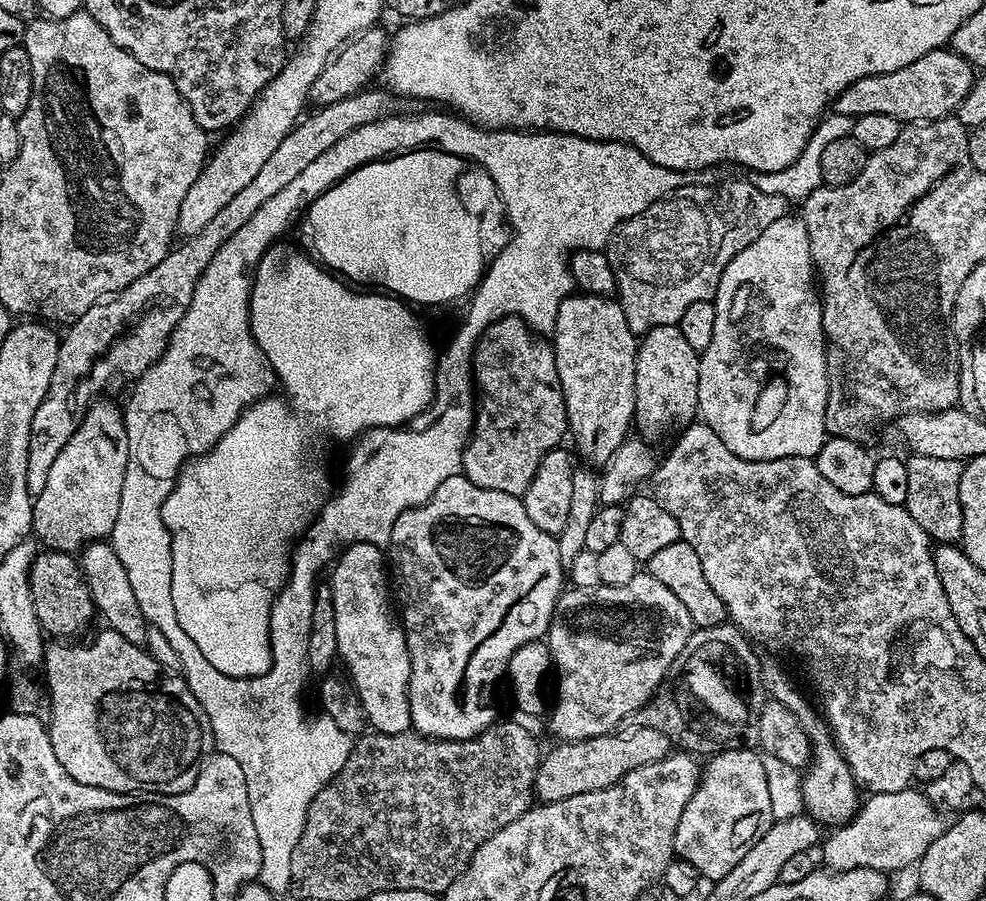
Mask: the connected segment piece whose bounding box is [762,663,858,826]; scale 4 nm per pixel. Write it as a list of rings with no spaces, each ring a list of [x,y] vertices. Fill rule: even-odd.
[[[767,663],[763,665],[762,679],[767,695],[771,699],[782,702],[782,706],[794,710],[798,722],[806,730],[810,741],[811,760],[803,773],[801,782],[801,796],[804,799],[803,811],[824,826],[827,824],[832,824],[831,826],[847,824],[858,811],[858,799],[856,800],[858,785],[853,780],[852,772],[848,769],[848,764],[842,758],[842,754],[836,749],[836,743],[832,741],[823,719],[818,715],[817,709],[813,705],[812,709],[800,697],[795,686],[774,665]]]

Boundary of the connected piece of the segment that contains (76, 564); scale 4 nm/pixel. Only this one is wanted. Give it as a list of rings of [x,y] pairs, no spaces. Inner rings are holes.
[[[44,550],[32,563],[32,597],[38,610],[40,627],[52,638],[76,638],[92,624],[96,603],[79,559],[71,552]]]

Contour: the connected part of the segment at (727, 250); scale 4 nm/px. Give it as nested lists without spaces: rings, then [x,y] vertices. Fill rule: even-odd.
[[[721,179],[715,184],[683,184],[682,187],[676,188],[668,195],[663,196],[658,202],[654,202],[646,210],[642,210],[642,214],[624,220],[612,233],[611,241],[606,249],[608,261],[612,263],[612,269],[616,275],[616,292],[622,310],[626,314],[626,322],[636,337],[645,336],[647,332],[658,326],[679,325],[682,314],[686,314],[686,309],[693,302],[712,300],[715,297],[722,270],[728,265],[730,258],[734,258],[734,254],[746,250],[746,246],[750,246],[750,242],[754,242],[754,238],[758,238],[758,234],[762,234],[762,230],[766,230],[766,226],[770,226],[770,222],[778,222],[778,218],[789,215],[790,202],[786,198],[782,198],[778,194],[766,194],[766,190],[758,190],[758,186],[754,186],[751,179],[723,180]]]

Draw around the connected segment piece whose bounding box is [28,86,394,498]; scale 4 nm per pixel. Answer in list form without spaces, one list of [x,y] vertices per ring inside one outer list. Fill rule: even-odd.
[[[369,86],[345,100],[317,107],[313,116],[305,115],[296,127],[288,131],[286,138],[282,138],[282,143],[258,169],[254,179],[239,194],[234,194],[234,198],[230,198],[230,202],[226,202],[226,206],[222,206],[217,216],[202,226],[198,234],[181,239],[166,254],[166,258],[154,266],[154,270],[146,270],[142,278],[130,282],[130,286],[115,296],[90,306],[86,314],[67,325],[68,333],[63,333],[58,362],[54,365],[54,378],[50,378],[50,390],[46,390],[46,398],[42,398],[42,406],[38,406],[30,426],[28,493],[33,498],[42,494],[46,477],[54,466],[54,458],[62,454],[62,446],[70,442],[74,430],[78,430],[82,418],[99,397],[96,395],[106,391],[111,384],[120,384],[123,380],[135,381],[160,360],[174,326],[182,322],[190,306],[190,298],[194,298],[194,290],[206,266],[210,266],[210,258],[218,254],[220,247],[234,238],[234,234],[238,234],[238,230],[242,230],[242,226],[246,226],[246,222],[250,222],[250,218],[254,218],[254,214],[258,214],[258,210],[262,210],[274,194],[286,190],[286,186],[290,186],[290,182],[294,182],[294,178],[298,178],[310,162],[322,158],[330,146],[342,142],[342,138],[362,126],[375,124],[377,120],[393,115],[393,93],[376,87]]]

